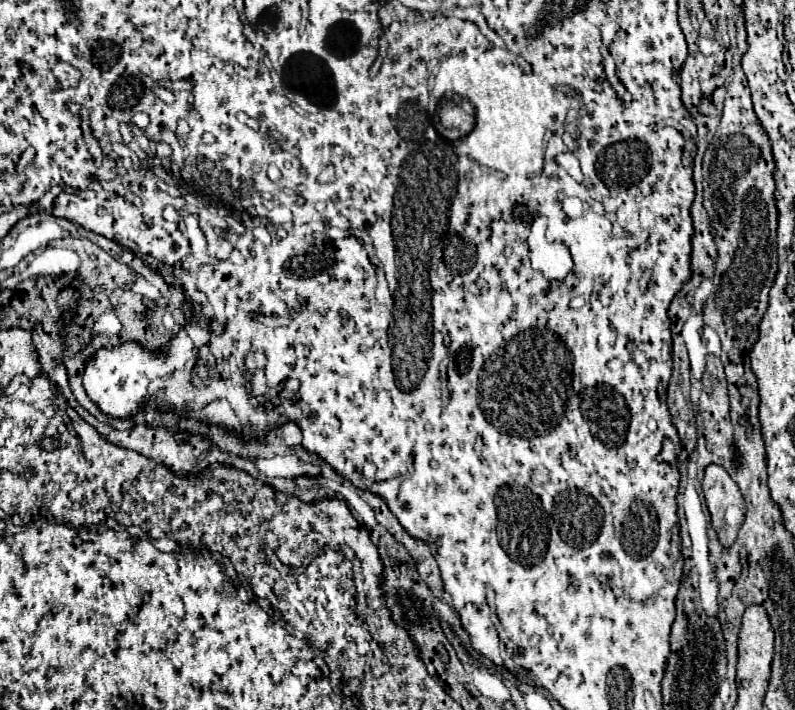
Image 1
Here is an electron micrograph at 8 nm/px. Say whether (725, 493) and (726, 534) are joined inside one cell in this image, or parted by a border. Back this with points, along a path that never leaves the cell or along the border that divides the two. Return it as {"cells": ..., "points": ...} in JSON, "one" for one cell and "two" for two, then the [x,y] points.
{"cells":"one","points":[[720,523]]}

